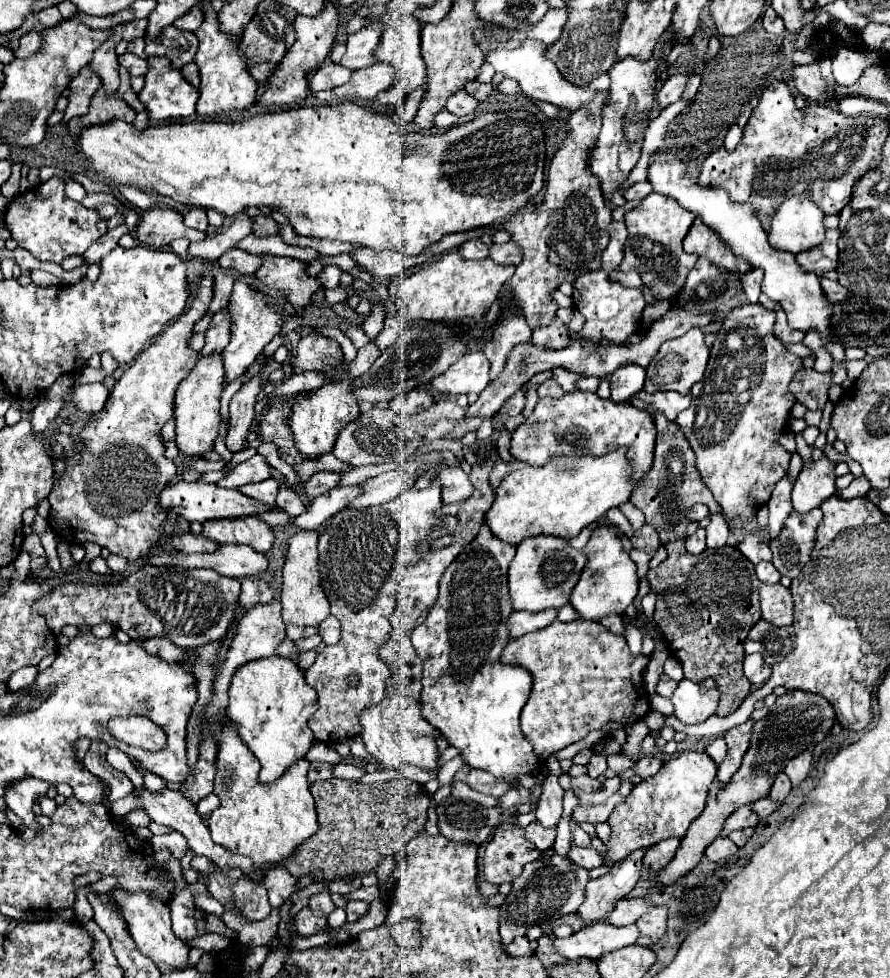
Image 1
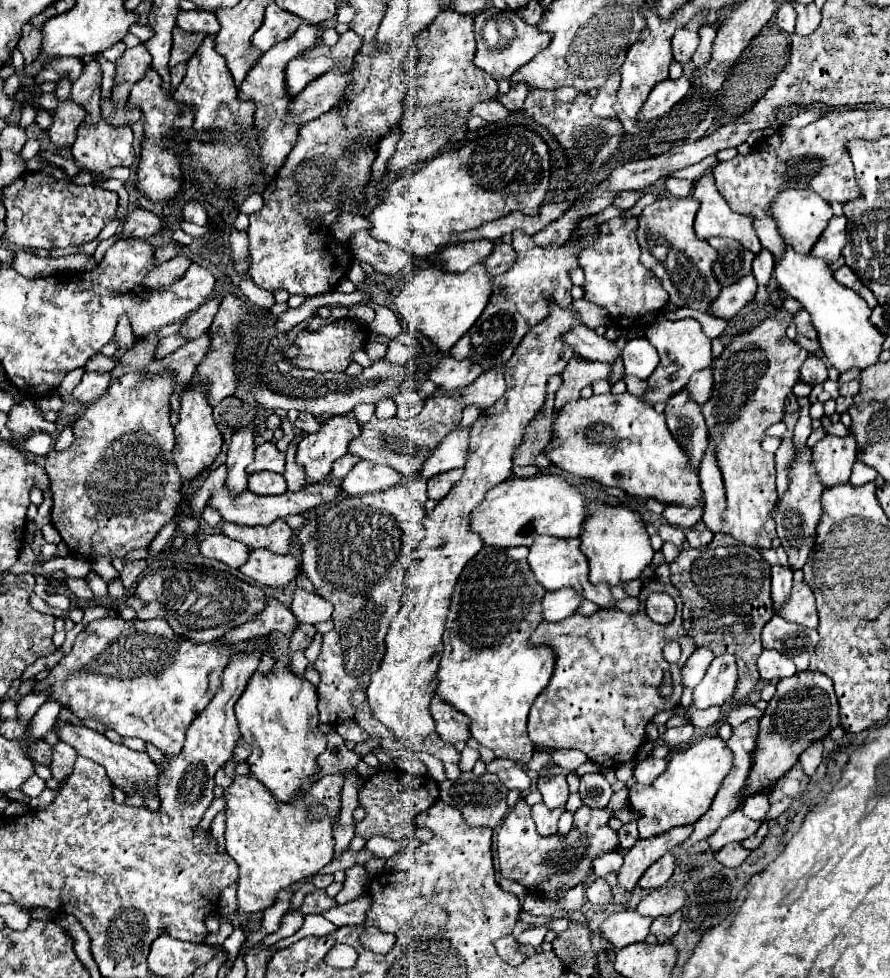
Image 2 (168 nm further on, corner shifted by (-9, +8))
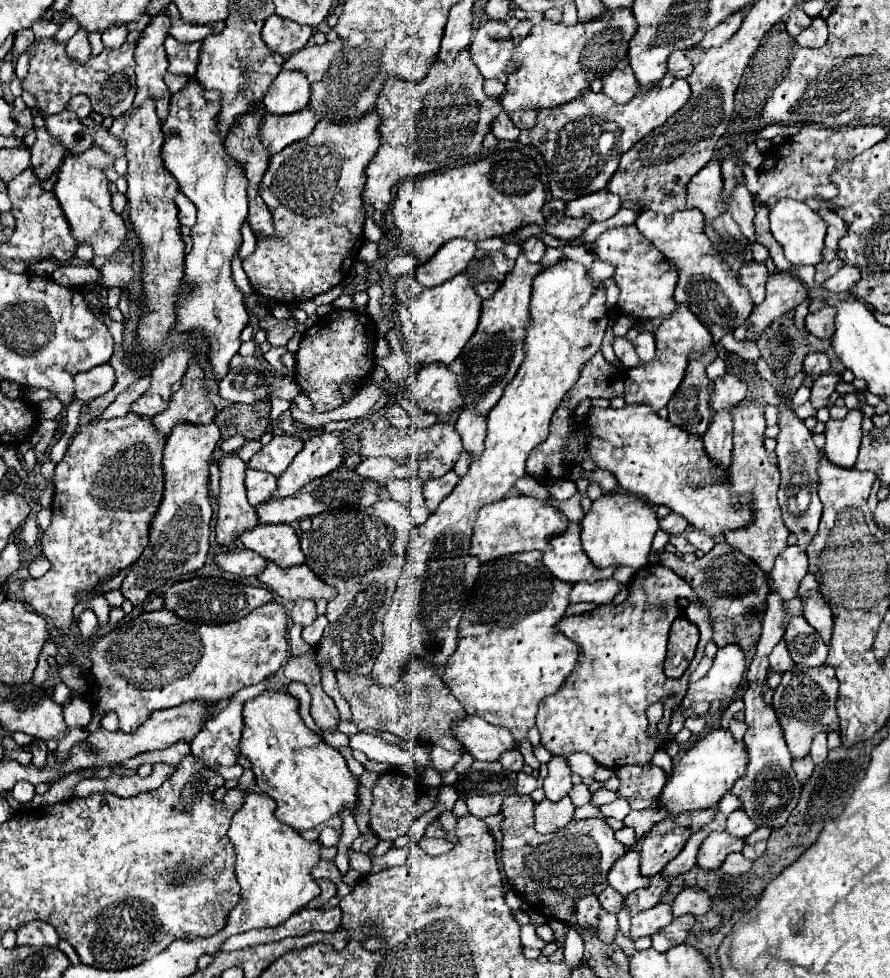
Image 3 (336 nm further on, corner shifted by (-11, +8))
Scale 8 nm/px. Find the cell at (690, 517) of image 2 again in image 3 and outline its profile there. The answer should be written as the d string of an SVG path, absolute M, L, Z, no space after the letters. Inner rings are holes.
M668 513L664 519L660 519L660 529L664 529L668 535L678 535L688 531L688 521L678 513Z

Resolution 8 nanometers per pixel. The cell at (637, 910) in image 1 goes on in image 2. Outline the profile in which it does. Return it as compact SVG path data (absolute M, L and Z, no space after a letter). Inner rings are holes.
M660 887L650 891L644 901L636 907L640 915L650 917L668 917L682 909L686 903L686 891L680 887Z

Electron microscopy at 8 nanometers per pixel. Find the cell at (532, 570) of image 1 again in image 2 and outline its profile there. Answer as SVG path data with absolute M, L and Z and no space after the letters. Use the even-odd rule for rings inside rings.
M540 535L536 539L536 543L530 547L530 555L528 555L528 563L536 575L536 579L548 589L548 591L556 591L560 587L574 587L578 589L586 599L594 601L600 607L612 607L612 595L610 595L610 587L606 583L598 583L592 585L588 581L588 559L586 555L580 551L580 541L578 539L556 539L556 537L546 537Z

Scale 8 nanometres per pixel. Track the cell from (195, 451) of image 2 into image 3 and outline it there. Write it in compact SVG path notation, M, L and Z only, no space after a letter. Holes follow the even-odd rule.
M178 423L164 447L162 467L166 473L166 491L162 507L150 527L150 543L124 579L120 591L132 605L140 605L154 589L178 581L180 575L196 571L204 565L206 553L210 549L210 519L212 507L208 499L208 467L210 457L220 439L220 431L214 423L194 425Z

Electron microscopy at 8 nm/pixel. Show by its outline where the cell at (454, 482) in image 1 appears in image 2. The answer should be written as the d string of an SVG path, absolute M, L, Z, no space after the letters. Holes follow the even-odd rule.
M446 473L434 475L432 479L428 479L428 497L434 499L434 501L440 501L440 499L444 499L448 495L452 485L454 485L454 481L446 479Z

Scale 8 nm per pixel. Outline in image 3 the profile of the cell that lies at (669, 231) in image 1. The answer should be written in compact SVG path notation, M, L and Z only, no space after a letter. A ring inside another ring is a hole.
M698 209L676 211L670 217L654 211L642 211L636 219L636 227L648 241L658 247L664 259L676 267L678 283L674 299L678 305L686 305L708 327L714 343L718 343L720 337L728 331L734 331L738 325L742 325L754 305L750 303L746 291L742 291L738 275L730 271L730 265L718 255L716 247L706 237L706 221Z

